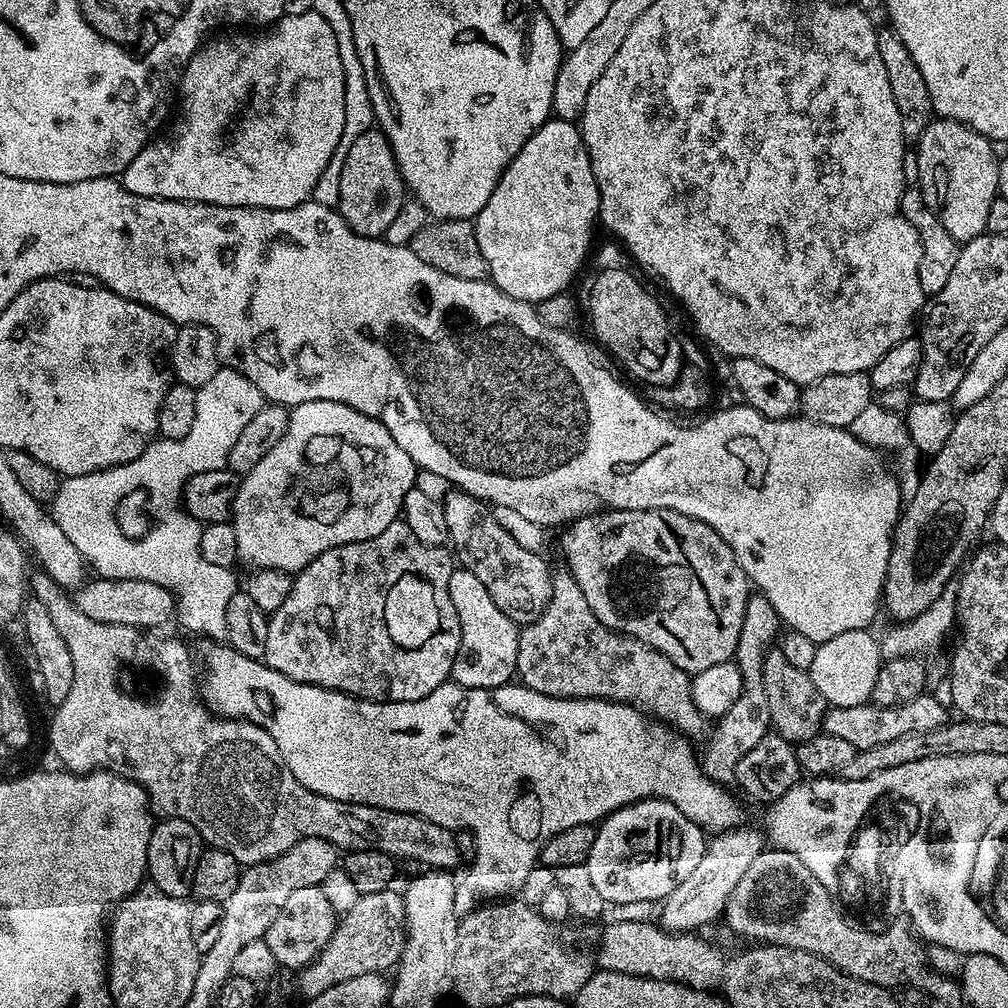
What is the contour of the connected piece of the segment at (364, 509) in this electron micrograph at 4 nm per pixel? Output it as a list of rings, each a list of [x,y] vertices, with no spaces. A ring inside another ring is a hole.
[[[333,400],[297,404],[289,411],[286,434],[237,483],[230,523],[238,540],[238,557],[252,570],[277,568],[293,574],[301,572],[326,550],[369,540],[382,534],[386,526],[397,523],[406,494],[417,487],[416,475],[416,463],[394,442],[381,420]]]

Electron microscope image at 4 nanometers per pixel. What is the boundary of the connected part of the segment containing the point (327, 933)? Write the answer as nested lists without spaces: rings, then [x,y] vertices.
[[[319,885],[308,886],[305,889],[294,890],[289,901],[275,916],[270,929],[264,935],[264,941],[270,947],[270,952],[279,967],[298,972],[312,963],[320,955],[322,949],[329,943],[338,923],[338,914],[327,901]]]

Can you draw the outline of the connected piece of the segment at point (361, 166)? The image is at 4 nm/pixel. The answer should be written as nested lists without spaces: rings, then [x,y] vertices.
[[[376,126],[369,128],[366,134],[358,134],[358,138],[354,138],[354,146],[350,146],[346,153],[346,162],[342,162],[338,205],[341,218],[360,236],[380,238],[386,226],[394,222],[405,199],[404,180],[400,177],[400,167],[396,165],[387,136]]]

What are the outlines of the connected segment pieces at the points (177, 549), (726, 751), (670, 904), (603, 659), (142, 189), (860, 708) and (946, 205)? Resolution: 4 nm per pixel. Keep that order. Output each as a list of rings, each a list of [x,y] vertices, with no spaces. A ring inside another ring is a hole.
[[[219,367],[216,369],[214,378],[210,378],[210,382],[206,382],[206,386],[198,389],[196,394],[198,402],[198,414],[194,414],[194,426],[190,426],[190,434],[186,434],[186,438],[181,440],[165,440],[157,439],[148,445],[143,454],[137,460],[131,460],[125,464],[119,464],[117,468],[108,468],[105,472],[91,472],[85,476],[70,476],[60,481],[60,488],[56,491],[56,496],[50,501],[50,511],[52,516],[58,522],[58,526],[62,526],[62,534],[66,534],[66,538],[70,538],[70,542],[74,542],[74,546],[78,546],[78,550],[84,555],[85,561],[89,565],[98,562],[95,569],[97,573],[102,570],[110,570],[110,560],[120,560],[110,558],[110,546],[114,548],[114,552],[126,552],[128,546],[128,560],[130,556],[134,558],[138,556],[146,556],[144,562],[150,562],[154,566],[146,566],[142,582],[158,582],[158,586],[162,586],[166,590],[170,590],[176,598],[176,612],[178,616],[184,619],[184,624],[192,632],[201,632],[204,636],[212,636],[213,641],[220,642],[226,637],[226,605],[230,602],[230,598],[234,598],[234,594],[238,590],[238,580],[236,584],[235,571],[232,568],[223,568],[222,566],[214,566],[211,562],[206,562],[206,558],[202,558],[202,550],[200,549],[200,529],[202,527],[200,521],[195,520],[193,516],[189,516],[182,507],[182,493],[184,484],[194,474],[202,474],[206,470],[214,470],[215,468],[225,467],[228,463],[228,452],[234,446],[234,442],[238,440],[238,434],[242,434],[242,430],[246,430],[246,426],[250,422],[250,418],[254,418],[254,414],[258,414],[258,410],[265,407],[266,401],[264,395],[258,390],[258,386],[254,386],[254,382],[250,382],[250,378],[246,378],[243,372],[235,372],[233,368]],[[142,492],[142,502],[147,508],[152,508],[152,522],[156,520],[156,514],[160,510],[160,530],[154,530],[148,540],[138,542],[138,544],[130,544],[126,540],[120,538],[114,520],[112,520],[112,508],[116,504],[116,500],[120,496],[132,496]],[[162,540],[168,540],[168,554],[170,556],[158,556],[160,548],[158,546]]]
[[[763,594],[749,595],[746,614],[742,618],[742,634],[738,634],[738,646],[734,657],[734,663],[742,674],[744,685],[738,702],[734,702],[734,706],[730,706],[726,714],[718,717],[717,724],[720,725],[708,742],[708,753],[702,756],[704,771],[717,782],[735,781],[736,767],[746,754],[746,750],[756,746],[772,728],[764,689],[764,659],[768,651],[777,643],[781,632],[782,621],[772,603]]]
[[[737,826],[723,834],[717,835],[716,840],[707,845],[702,854],[702,862],[698,862],[697,868],[691,872],[690,878],[682,882],[668,896],[665,896],[659,905],[660,917],[658,923],[665,932],[677,934],[692,934],[703,924],[711,920],[721,919],[722,913],[728,907],[730,894],[734,894],[734,886],[742,882],[742,874],[750,870],[750,862],[758,858],[760,852],[765,851],[766,840],[763,835],[751,832],[745,826]]]
[[[567,570],[552,572],[552,597],[538,619],[520,628],[518,638],[518,662],[516,676],[525,688],[538,694],[546,694],[563,700],[595,698],[597,700],[617,700],[620,704],[635,704],[669,729],[685,737],[700,736],[704,732],[706,718],[692,701],[692,682],[689,673],[676,668],[666,654],[656,648],[646,646],[632,636],[623,636],[613,628],[608,628],[590,610],[578,582]]]
[[[314,11],[306,14],[294,14],[293,16],[283,15],[275,24],[261,32],[264,32],[261,36],[220,36],[217,40],[209,39],[207,43],[197,48],[194,55],[189,58],[188,65],[184,67],[184,73],[180,75],[180,86],[178,89],[180,121],[173,126],[172,133],[165,140],[160,140],[161,138],[153,139],[138,154],[138,158],[134,158],[134,162],[130,162],[130,166],[126,166],[126,170],[122,174],[122,183],[126,190],[130,190],[139,196],[158,196],[162,200],[191,200],[201,204],[221,204],[231,208],[293,208],[295,204],[303,204],[311,197],[314,190],[314,182],[318,182],[319,176],[322,175],[322,170],[326,170],[326,162],[330,162],[330,154],[334,154],[334,150],[338,146],[338,138],[342,138],[342,122],[346,122],[346,86],[344,85],[344,75],[342,74],[342,58],[338,58],[338,41],[334,39],[334,30],[330,30],[330,25],[327,24],[326,18],[322,18],[322,14]]]
[[[928,695],[915,696],[910,702],[898,706],[879,708],[878,705],[869,702],[849,708],[829,707],[827,714],[824,715],[823,731],[834,734],[834,738],[842,738],[845,742],[850,742],[850,746],[854,746],[858,750],[870,750],[870,746],[879,746],[882,742],[894,742],[894,738],[902,738],[904,734],[926,734],[926,730],[938,730],[944,724],[949,723],[950,715],[948,716],[948,712],[950,713],[950,708],[945,701],[944,705],[938,697]]]
[[[934,118],[915,141],[916,176],[920,193],[935,210],[946,230],[954,239],[967,242],[986,233],[986,217],[990,202],[998,195],[1000,160],[993,141],[957,120]]]

